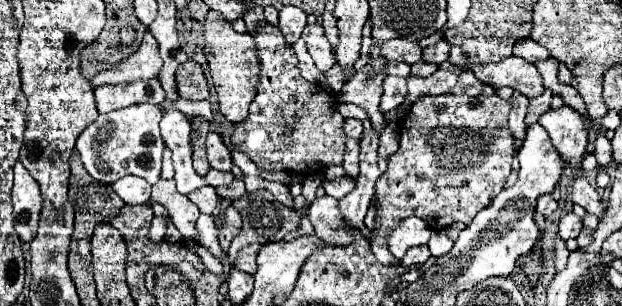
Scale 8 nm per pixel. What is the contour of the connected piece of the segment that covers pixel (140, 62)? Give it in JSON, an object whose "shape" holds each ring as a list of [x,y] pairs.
{"shape":[[[145,32],[139,50],[131,54],[127,60],[123,60],[121,64],[113,66],[111,70],[99,72],[91,80],[91,86],[93,88],[99,88],[103,84],[117,86],[117,84],[131,84],[139,80],[157,78],[157,74],[161,72],[161,66],[163,66],[163,60],[159,54],[159,44],[149,32]]]}

